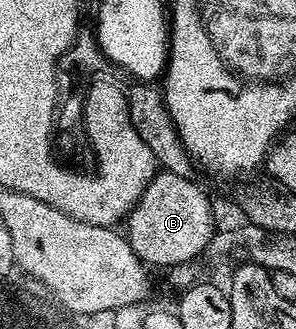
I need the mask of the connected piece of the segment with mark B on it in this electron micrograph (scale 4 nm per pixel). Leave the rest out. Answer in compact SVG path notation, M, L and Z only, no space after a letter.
M166 171L156 172L143 194L139 196L137 204L127 214L126 225L125 236L128 243L148 267L170 267L194 262L195 257L202 258L206 245L217 229L206 191L195 179Z

